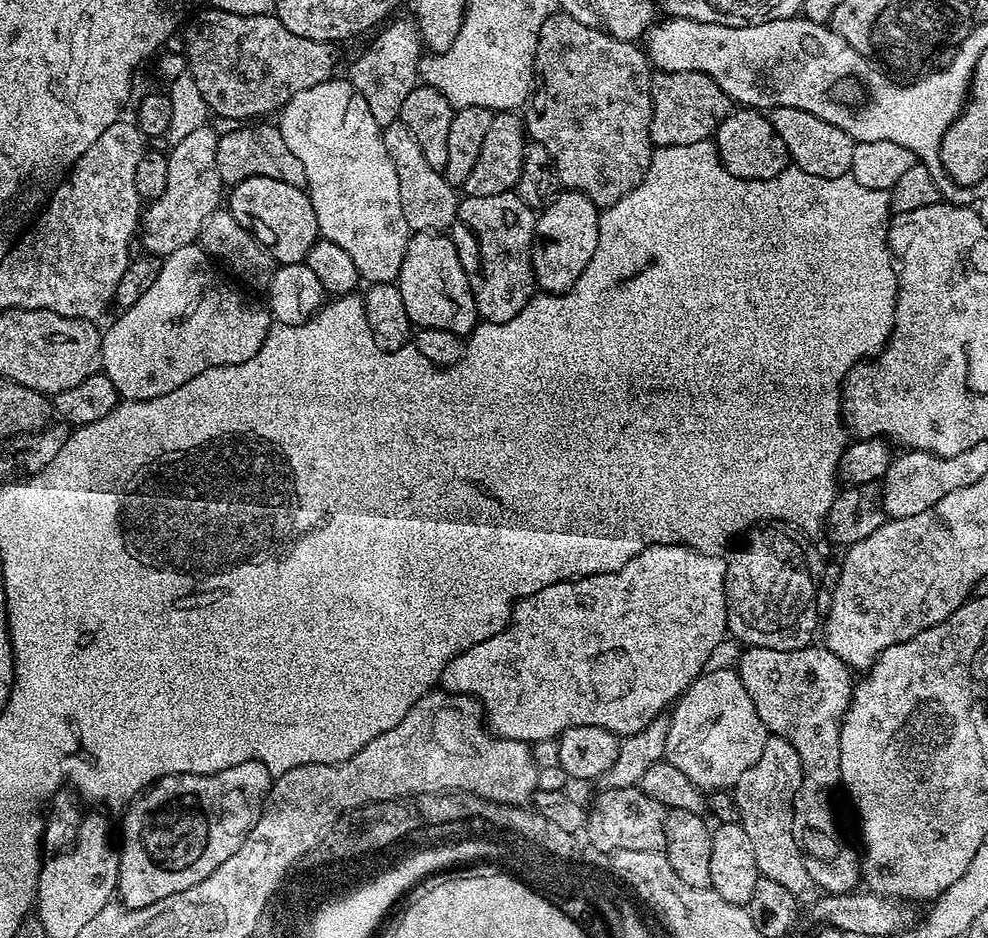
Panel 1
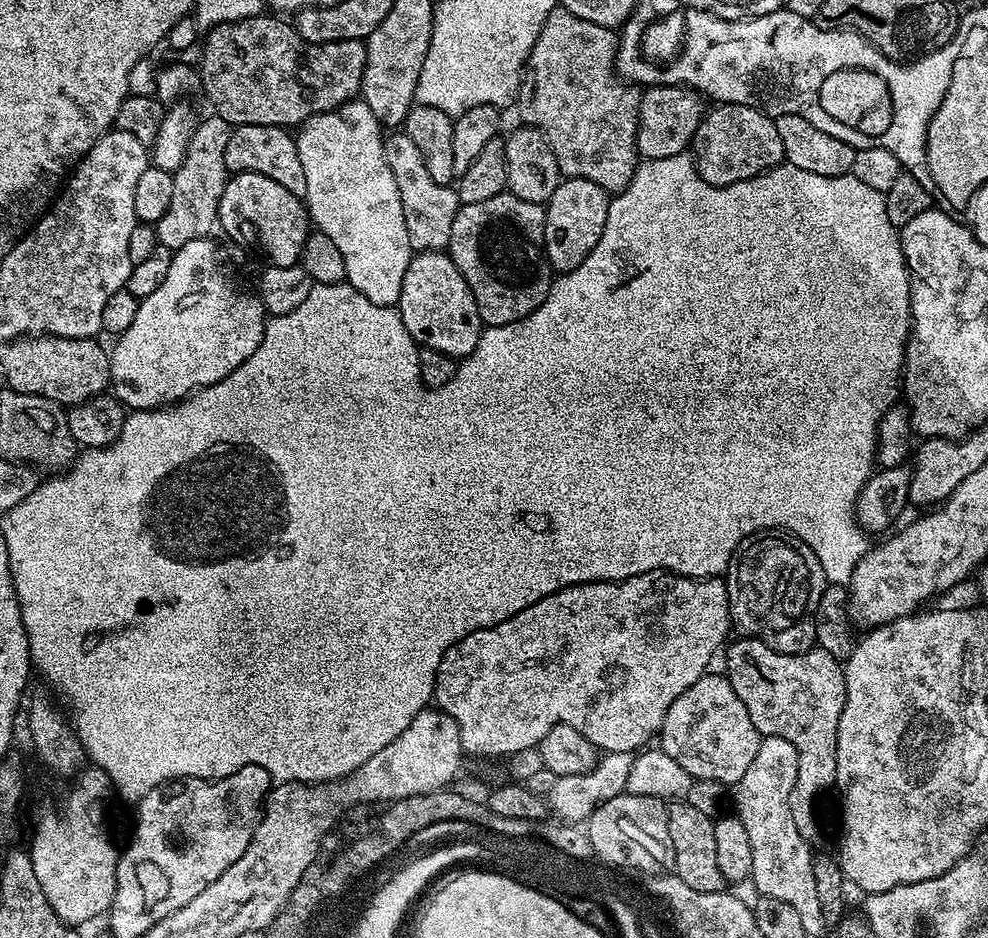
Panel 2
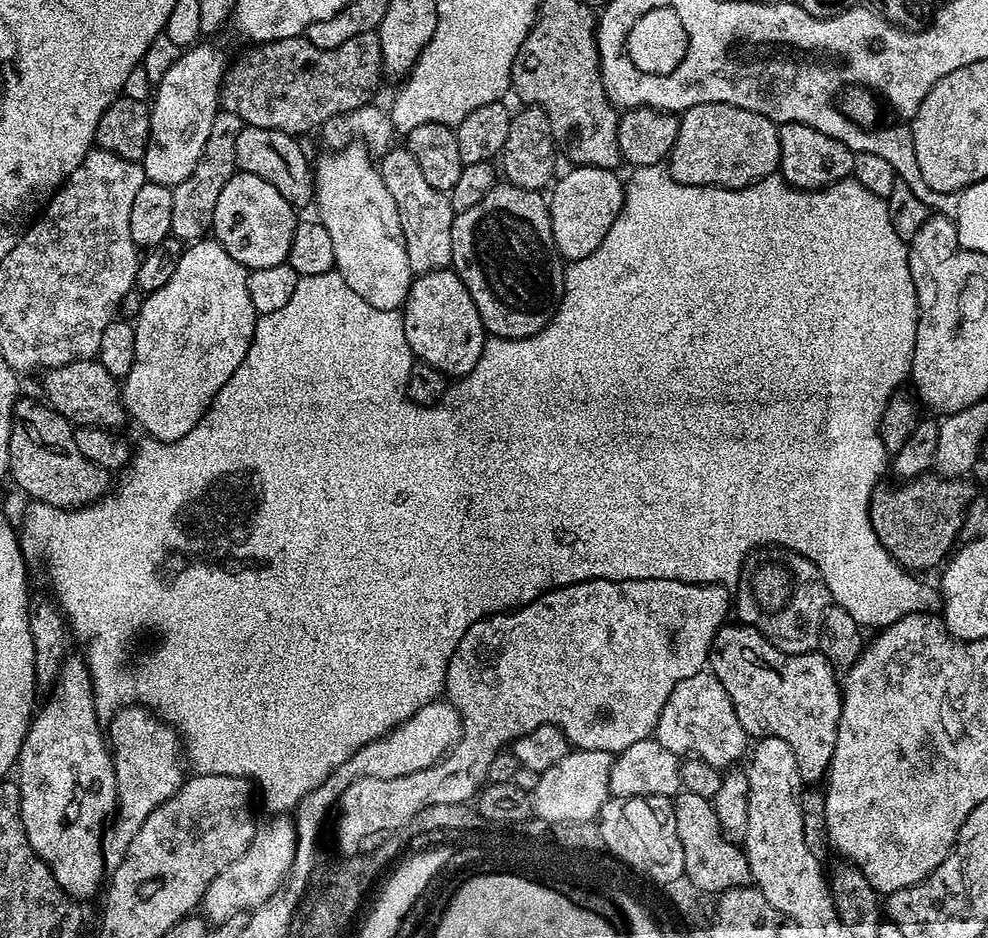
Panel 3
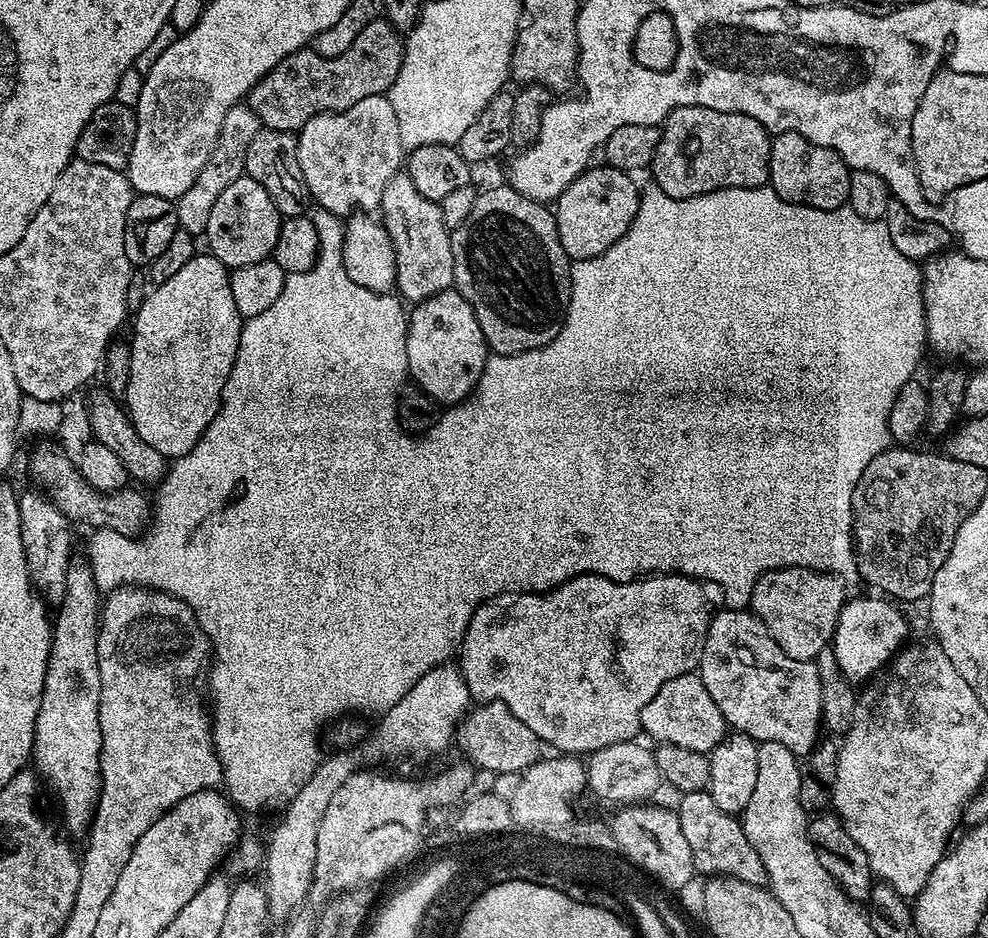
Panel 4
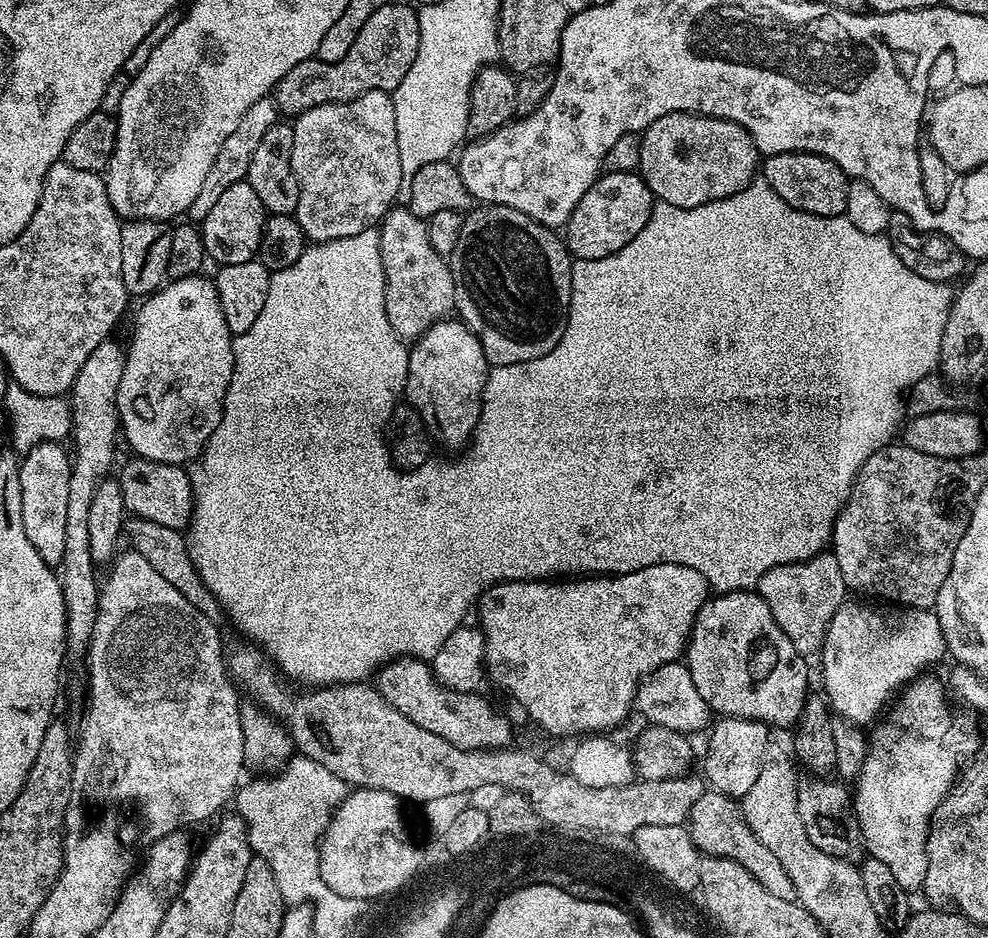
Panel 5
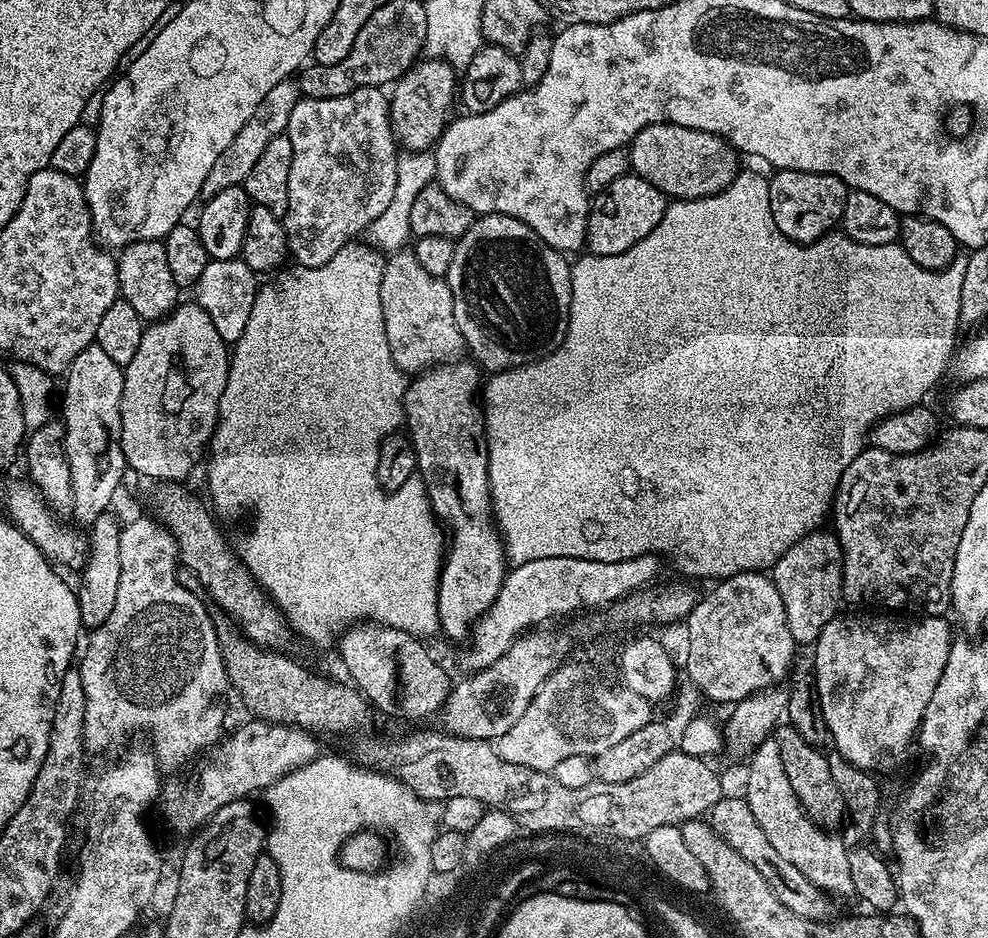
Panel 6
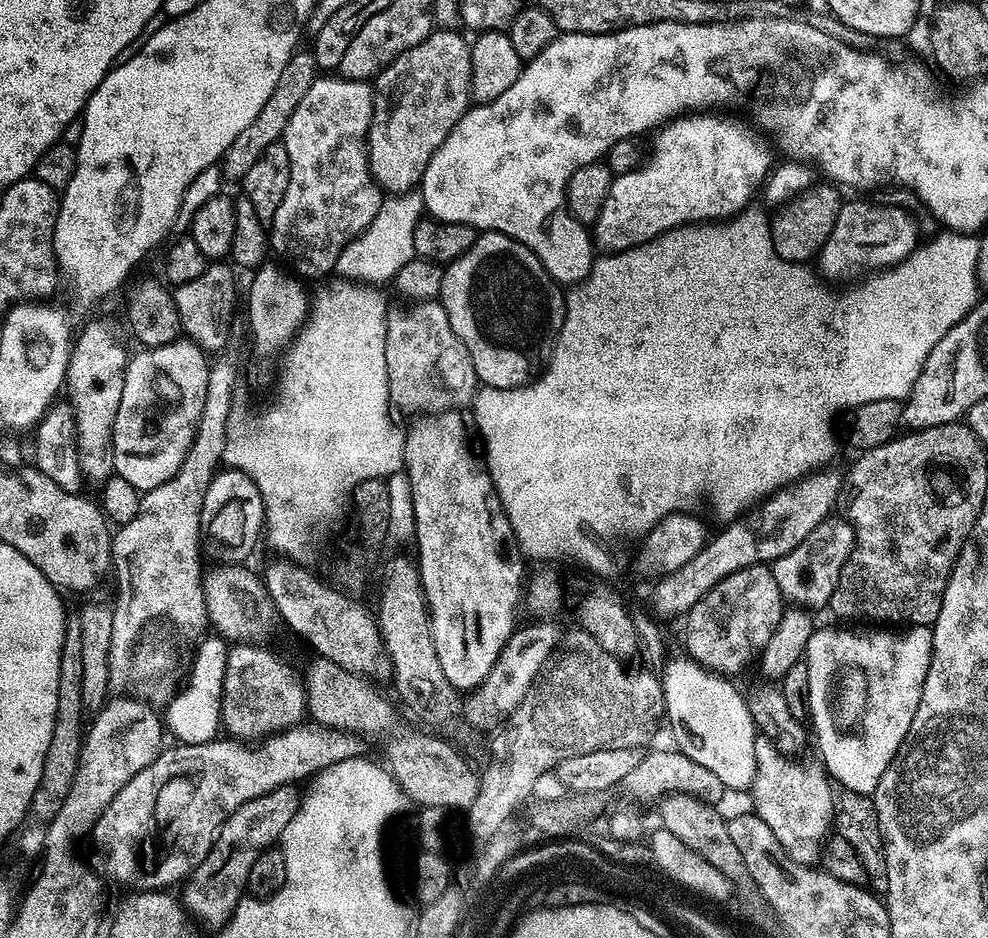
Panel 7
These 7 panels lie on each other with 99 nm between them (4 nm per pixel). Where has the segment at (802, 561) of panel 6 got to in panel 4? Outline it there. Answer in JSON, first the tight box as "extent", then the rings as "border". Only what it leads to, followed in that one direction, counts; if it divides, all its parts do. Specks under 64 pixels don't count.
{"extent":[750,568,846,661],"border":[[[775,568],[758,578],[752,591],[750,610],[763,622],[766,630],[770,630],[770,638],[774,638],[774,642],[778,642],[778,646],[790,654],[790,658],[815,661],[817,654],[831,645],[836,623],[846,603],[844,588],[845,581],[830,572],[815,572],[809,568]]]}

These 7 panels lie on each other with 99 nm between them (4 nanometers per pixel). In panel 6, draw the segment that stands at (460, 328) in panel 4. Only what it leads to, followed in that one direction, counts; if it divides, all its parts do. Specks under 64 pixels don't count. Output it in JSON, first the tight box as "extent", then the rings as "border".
{"extent":[402,358,506,641],"border":[[[460,358],[429,368],[413,380],[416,381],[405,387],[402,401],[402,416],[406,424],[408,420],[406,435],[414,446],[416,471],[428,491],[432,513],[450,537],[438,586],[439,631],[445,632],[452,640],[463,641],[471,633],[473,624],[498,598],[498,590],[506,575],[504,540],[492,515],[492,495],[488,485],[488,439],[484,437],[484,414],[478,399],[482,392],[482,372],[471,359]]]}

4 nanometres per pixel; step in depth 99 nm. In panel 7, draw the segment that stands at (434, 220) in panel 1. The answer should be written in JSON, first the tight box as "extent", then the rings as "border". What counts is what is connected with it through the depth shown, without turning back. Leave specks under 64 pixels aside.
{"extent":[386,300,478,414],"border":[[[436,300],[408,302],[405,308],[393,307],[386,322],[386,374],[388,375],[388,399],[397,409],[411,414],[427,414],[433,410],[460,410],[471,405],[478,381],[474,362],[470,362],[470,350],[454,334],[446,310]]]}

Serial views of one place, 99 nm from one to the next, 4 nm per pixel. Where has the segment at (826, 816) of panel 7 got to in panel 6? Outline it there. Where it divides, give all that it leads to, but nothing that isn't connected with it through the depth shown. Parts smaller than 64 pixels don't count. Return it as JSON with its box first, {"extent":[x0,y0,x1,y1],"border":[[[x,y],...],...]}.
{"extent":[742,738,855,898],"border":[[[769,738],[752,752],[748,764],[748,781],[744,784],[742,795],[754,813],[758,826],[762,826],[766,838],[786,862],[794,862],[814,886],[827,892],[833,898],[852,896],[855,893],[854,881],[850,878],[850,862],[847,861],[846,844],[829,834],[805,814],[803,806],[798,802],[794,789],[790,786],[790,778],[786,778],[786,769],[782,766],[782,753],[778,751],[778,742]]]}

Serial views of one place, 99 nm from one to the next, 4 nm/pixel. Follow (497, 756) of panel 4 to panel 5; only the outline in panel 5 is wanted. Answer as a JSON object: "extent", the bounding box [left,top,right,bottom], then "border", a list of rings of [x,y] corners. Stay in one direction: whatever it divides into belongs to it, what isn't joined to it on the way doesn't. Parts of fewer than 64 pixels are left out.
{"extent":[374,656,513,750],"border":[[[402,656],[383,665],[375,677],[374,687],[386,702],[390,702],[390,706],[394,706],[394,710],[398,710],[398,714],[406,714],[406,718],[422,726],[422,730],[430,730],[430,734],[446,738],[450,746],[474,750],[507,748],[513,743],[511,722],[490,701],[483,700],[476,692],[455,692],[445,688],[436,681],[431,667],[414,656]]]}

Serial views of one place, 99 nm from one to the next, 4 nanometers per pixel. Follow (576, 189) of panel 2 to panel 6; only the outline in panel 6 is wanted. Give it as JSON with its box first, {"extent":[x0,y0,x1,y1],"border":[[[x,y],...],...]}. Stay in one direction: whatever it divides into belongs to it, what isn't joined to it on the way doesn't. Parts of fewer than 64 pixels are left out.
{"extent":[586,174,670,256],"border":[[[629,174],[610,182],[606,190],[595,193],[588,210],[588,235],[586,248],[593,256],[609,256],[622,254],[622,250],[630,250],[634,242],[642,242],[658,222],[662,222],[662,214],[668,208],[670,200],[659,192],[650,182],[635,174]]]}

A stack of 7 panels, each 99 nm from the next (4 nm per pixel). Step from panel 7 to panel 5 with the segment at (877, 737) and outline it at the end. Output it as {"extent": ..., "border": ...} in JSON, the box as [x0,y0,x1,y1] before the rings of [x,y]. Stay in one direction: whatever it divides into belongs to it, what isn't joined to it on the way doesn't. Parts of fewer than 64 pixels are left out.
{"extent":[818,602,946,726],"border":[[[845,602],[836,611],[826,630],[818,659],[824,671],[822,692],[831,711],[841,720],[865,726],[879,721],[897,693],[907,688],[917,676],[932,670],[940,659],[945,659],[946,649],[935,611],[881,606],[876,602],[860,603],[864,604]]]}

